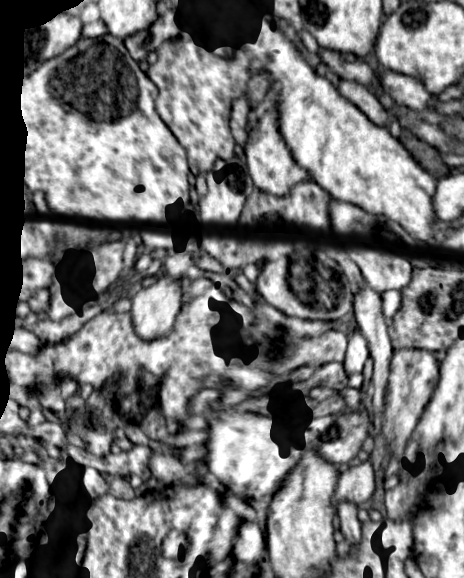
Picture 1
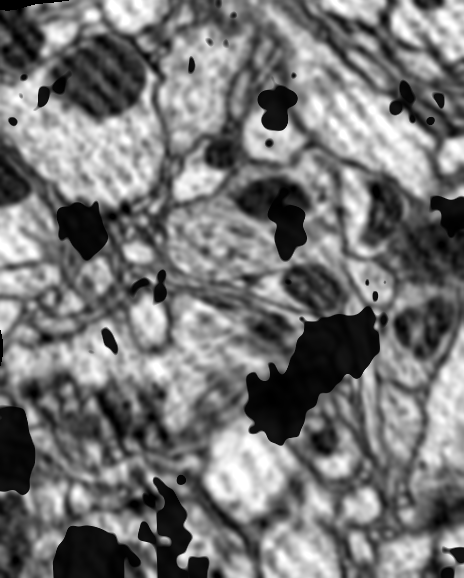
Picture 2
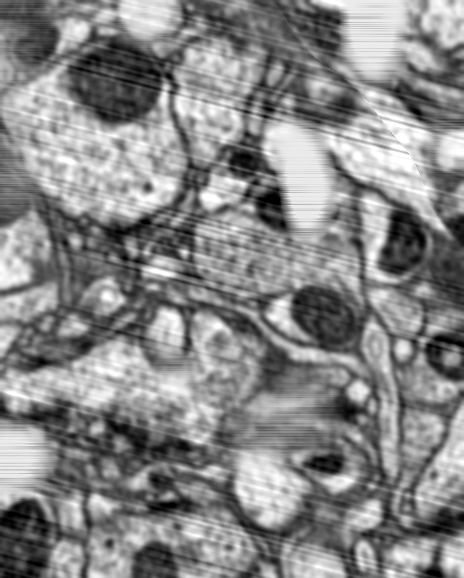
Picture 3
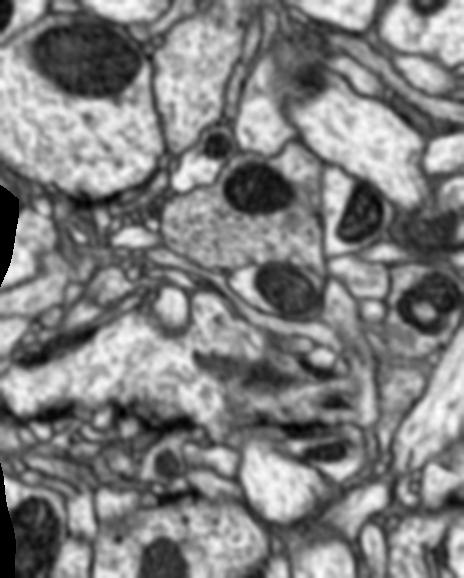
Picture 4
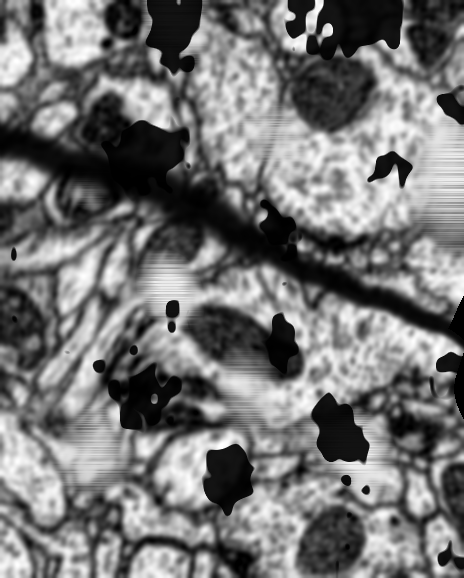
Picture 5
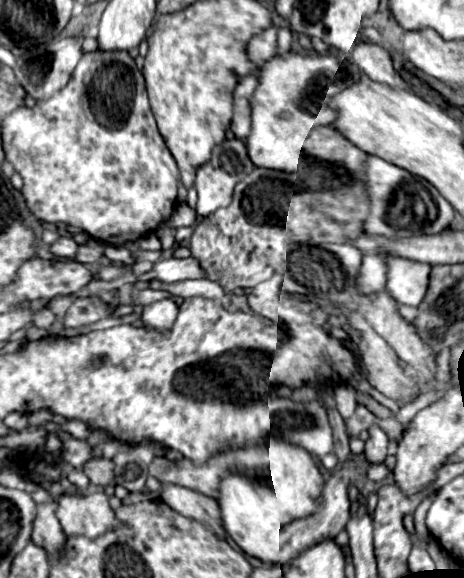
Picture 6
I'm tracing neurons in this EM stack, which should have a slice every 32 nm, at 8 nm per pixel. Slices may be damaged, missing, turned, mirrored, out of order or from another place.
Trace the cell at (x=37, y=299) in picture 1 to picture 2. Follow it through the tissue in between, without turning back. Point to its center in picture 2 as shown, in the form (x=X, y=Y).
(x=48, y=301)

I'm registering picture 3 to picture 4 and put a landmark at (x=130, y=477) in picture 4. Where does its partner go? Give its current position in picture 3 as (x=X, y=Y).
(x=122, y=486)

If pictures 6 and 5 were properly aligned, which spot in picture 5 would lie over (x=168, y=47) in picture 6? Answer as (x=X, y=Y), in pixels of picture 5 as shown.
(x=251, y=68)

